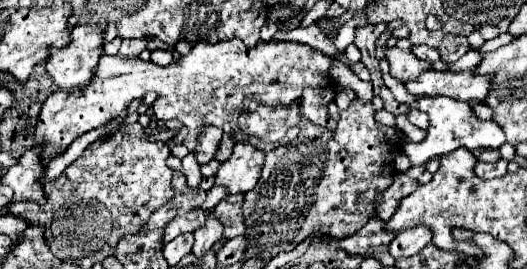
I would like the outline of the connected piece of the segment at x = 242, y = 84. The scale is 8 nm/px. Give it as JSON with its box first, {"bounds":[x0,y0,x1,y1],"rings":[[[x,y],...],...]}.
{"bounds":[35,39,331,161],"rings":[[[239,39],[221,41],[215,45],[193,43],[187,55],[173,59],[167,67],[159,67],[153,61],[135,57],[103,55],[89,85],[71,93],[57,91],[47,97],[35,127],[35,143],[41,145],[41,159],[49,161],[61,155],[83,133],[115,121],[133,99],[139,99],[139,93],[155,91],[155,117],[179,119],[189,129],[189,135],[183,141],[189,151],[195,149],[195,139],[201,125],[215,125],[223,129],[215,159],[225,161],[235,143],[247,141],[247,137],[241,137],[237,127],[245,97],[263,105],[289,105],[301,97],[305,87],[317,87],[331,81],[329,63],[331,59],[327,55],[309,45],[269,41],[247,47]]]}

